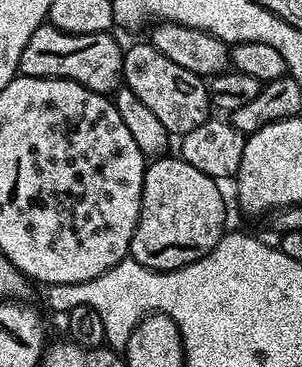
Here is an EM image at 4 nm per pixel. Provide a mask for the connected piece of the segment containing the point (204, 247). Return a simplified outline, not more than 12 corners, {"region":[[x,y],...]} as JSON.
{"region":[[179,156],[144,170],[131,260],[181,269],[220,242],[217,178]]}

